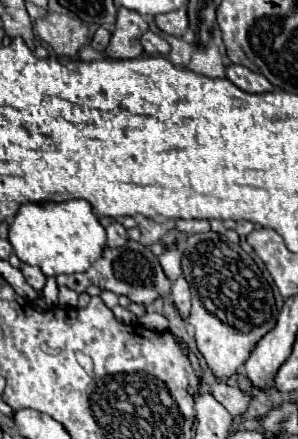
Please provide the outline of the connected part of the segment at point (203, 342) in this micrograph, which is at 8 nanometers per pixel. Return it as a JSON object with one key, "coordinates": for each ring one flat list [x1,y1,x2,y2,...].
{"coordinates":[[217,232,187,238,183,252,183,276,191,286,193,306,189,324,195,328,195,344,217,378,239,374,257,342,275,326,275,298,269,282,253,258]]}

